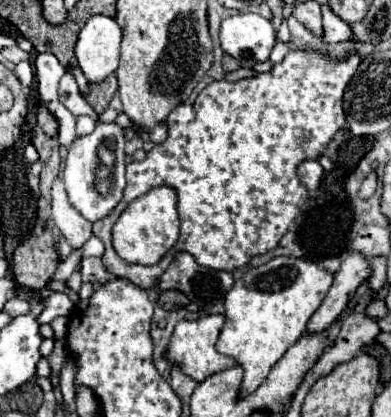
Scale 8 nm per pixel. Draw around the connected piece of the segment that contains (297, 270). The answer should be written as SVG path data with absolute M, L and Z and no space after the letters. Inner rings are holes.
M275 257L261 267L251 267L225 295L225 325L217 351L233 357L243 369L241 395L255 391L283 353L307 331L307 323L325 299L333 275L315 261L301 257Z

